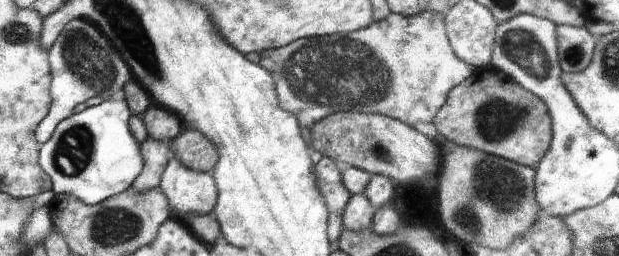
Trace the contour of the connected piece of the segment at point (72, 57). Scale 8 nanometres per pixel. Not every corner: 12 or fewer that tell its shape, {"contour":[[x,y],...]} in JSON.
{"contour":[[72,19],[47,52],[51,109],[44,144],[79,103],[107,100],[132,70],[87,19]]}

